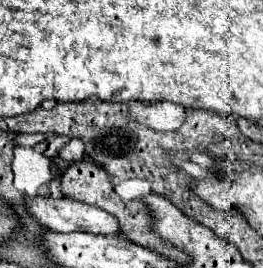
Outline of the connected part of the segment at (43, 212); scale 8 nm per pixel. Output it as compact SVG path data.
M28 197L28 209L50 231L86 231L94 235L120 235L118 219L96 205L74 199Z

